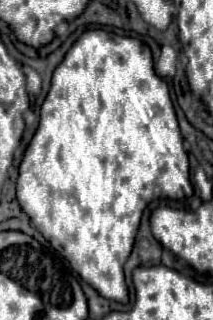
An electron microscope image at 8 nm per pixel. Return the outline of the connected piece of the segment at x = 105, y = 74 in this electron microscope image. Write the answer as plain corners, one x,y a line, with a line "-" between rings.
88,29
84,31
68,49
68,53
64,55
64,59
56,65
54,73
52,73
52,81
50,81
50,89
48,95
40,107
40,123
38,129
32,137
32,141
28,143
24,157
20,161
18,167
18,179
16,179
16,199
22,207
22,211
32,219
34,227
46,237
46,241
70,263
70,267
88,283
92,285
102,297
112,299
112,301
120,301
120,303
128,303
128,287
124,281
124,261
128,259
132,245
134,245
134,237
140,225
140,217
144,207
158,199
158,197
168,197
168,199
184,199
192,195
192,183
190,183
190,165
188,165
188,155
184,151
182,145
182,135
178,129
178,121
176,121
176,113
174,113
174,105
170,99
170,91
168,85
162,77
158,77
154,73
154,63
152,63
152,51
150,47
136,39
136,37
124,37
124,35
116,35
104,29

